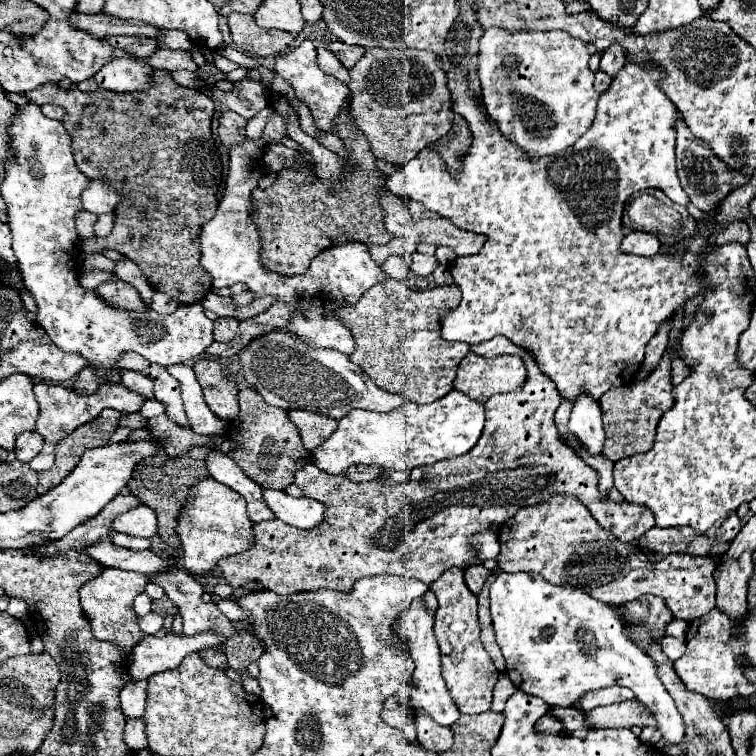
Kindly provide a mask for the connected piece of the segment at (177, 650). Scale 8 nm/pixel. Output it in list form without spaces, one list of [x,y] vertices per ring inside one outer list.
[[[168,614],[168,616],[164,616],[164,628],[168,630],[168,634],[164,638],[146,636],[140,644],[136,644],[132,648],[132,652],[128,656],[128,670],[130,670],[130,674],[132,674],[134,680],[148,680],[152,674],[178,668],[180,662],[184,660],[184,656],[188,656],[192,652],[198,652],[202,648],[218,648],[218,646],[224,646],[224,636],[220,636],[214,630],[204,630],[204,632],[198,632],[194,636],[174,636],[170,632],[170,624],[172,624],[172,616]]]

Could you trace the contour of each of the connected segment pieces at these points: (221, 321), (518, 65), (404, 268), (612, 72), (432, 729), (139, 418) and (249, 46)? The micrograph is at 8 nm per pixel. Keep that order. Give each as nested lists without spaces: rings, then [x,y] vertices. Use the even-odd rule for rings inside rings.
[[[218,318],[214,322],[214,340],[216,342],[230,342],[238,334],[238,322],[234,318]]]
[[[488,28],[480,40],[478,74],[482,82],[482,100],[488,116],[498,124],[500,132],[516,140],[530,156],[546,156],[572,146],[594,122],[598,92],[594,90],[594,72],[588,68],[590,52],[582,40],[560,30],[504,30]]]
[[[404,254],[404,256],[390,256],[386,262],[384,262],[384,272],[388,278],[404,278],[410,270],[410,254]]]
[[[612,44],[612,48],[608,48],[606,52],[602,52],[600,70],[606,72],[610,78],[614,78],[624,68],[624,62],[626,62],[624,50],[618,44]]]
[[[416,710],[414,726],[418,730],[418,742],[430,752],[444,752],[454,742],[450,728],[436,724],[424,710]]]
[[[132,414],[132,416],[122,416],[122,420],[120,420],[120,426],[128,426],[128,428],[132,428],[132,430],[136,430],[136,428],[146,428],[146,424],[148,424],[148,420],[142,416],[142,414]]]
[[[230,14],[228,28],[234,44],[254,56],[278,56],[294,46],[294,36],[282,30],[262,30],[252,16]]]

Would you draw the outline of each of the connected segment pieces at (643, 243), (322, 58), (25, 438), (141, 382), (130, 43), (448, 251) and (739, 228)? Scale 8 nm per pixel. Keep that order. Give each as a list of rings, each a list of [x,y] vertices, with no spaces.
[[[630,232],[624,236],[620,250],[638,256],[654,256],[656,252],[660,252],[660,240],[650,232]]]
[[[322,46],[318,48],[318,64],[320,64],[320,70],[324,70],[324,72],[336,76],[336,78],[340,78],[340,82],[344,82],[344,84],[350,84],[348,70],[340,64],[340,60],[330,50],[326,50]]]
[[[24,432],[18,436],[16,440],[16,448],[14,448],[14,454],[18,460],[22,462],[30,462],[42,448],[42,440],[40,440],[40,434],[38,432]]]
[[[120,370],[120,382],[126,388],[132,388],[134,392],[142,392],[148,398],[154,398],[154,390],[152,390],[152,380],[140,372],[134,370]]]
[[[110,36],[110,38],[106,38],[106,42],[112,44],[114,48],[126,50],[128,54],[134,54],[134,56],[140,56],[140,58],[148,58],[160,48],[158,40],[140,38],[140,36]]]
[[[438,246],[435,256],[442,266],[450,266],[450,262],[456,258],[456,254],[454,254],[454,250],[450,246]]]
[[[732,220],[716,234],[716,244],[726,244],[730,240],[740,240],[742,244],[746,244],[748,238],[750,238],[748,226],[742,220]]]

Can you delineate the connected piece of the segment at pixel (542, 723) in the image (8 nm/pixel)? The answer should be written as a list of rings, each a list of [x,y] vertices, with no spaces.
[[[552,714],[542,716],[542,718],[538,720],[538,724],[536,724],[536,730],[538,730],[538,732],[544,732],[544,734],[560,734],[562,728],[564,728],[562,720],[558,720],[558,718],[552,716]]]

